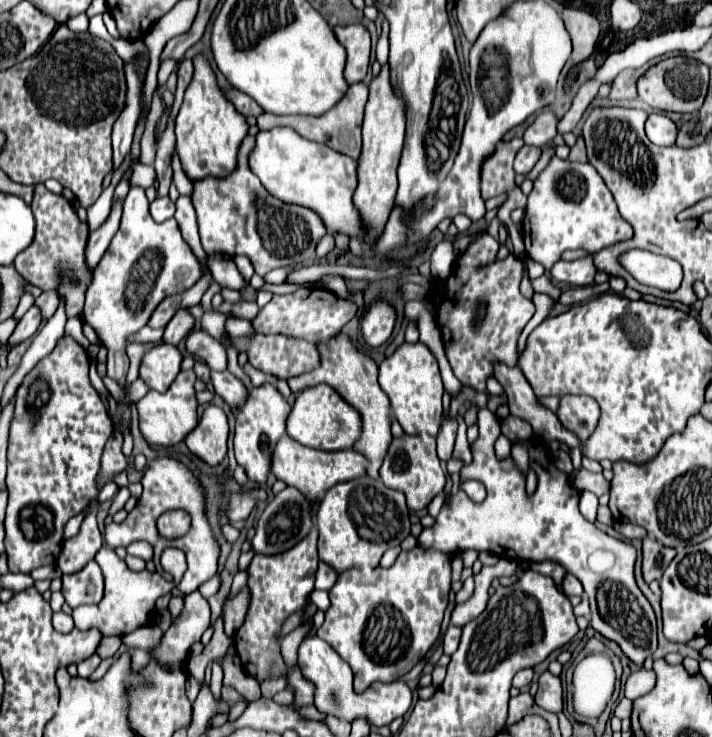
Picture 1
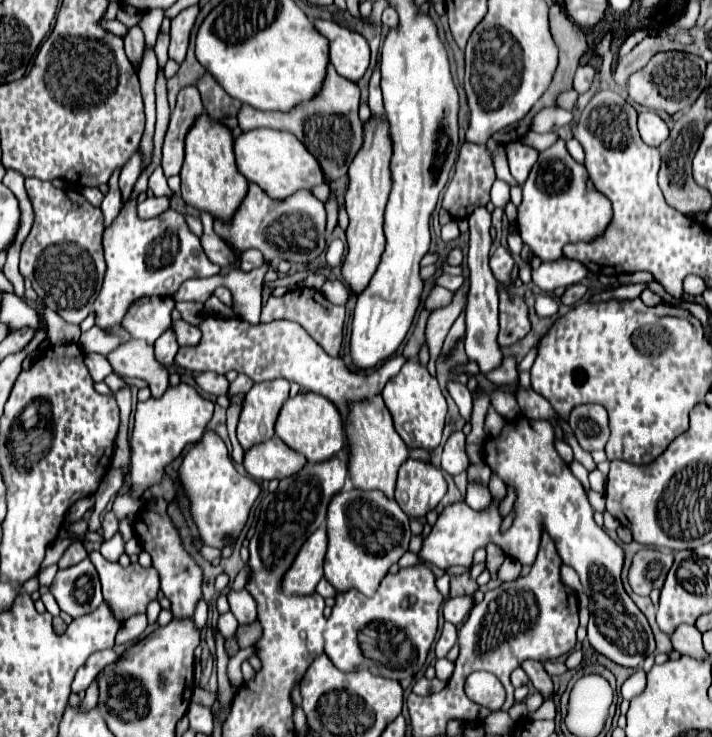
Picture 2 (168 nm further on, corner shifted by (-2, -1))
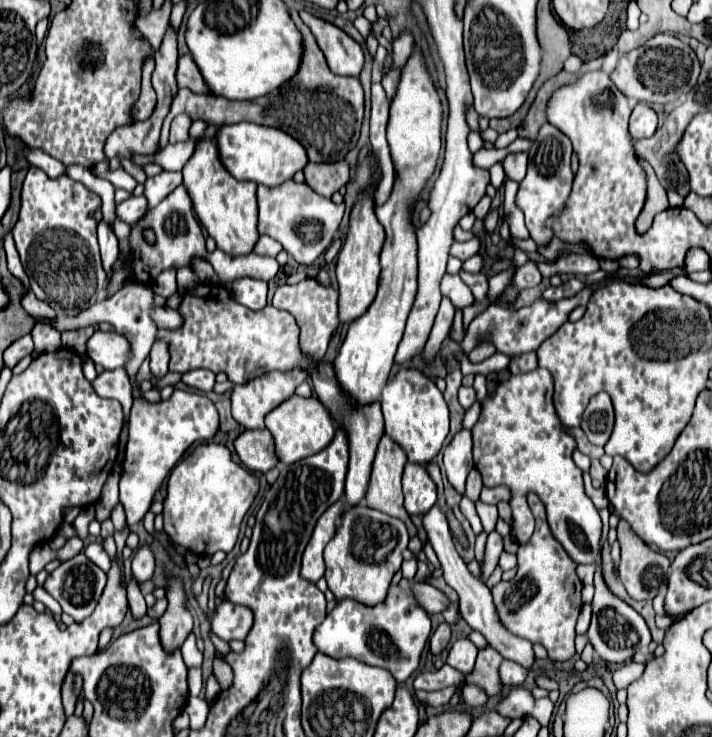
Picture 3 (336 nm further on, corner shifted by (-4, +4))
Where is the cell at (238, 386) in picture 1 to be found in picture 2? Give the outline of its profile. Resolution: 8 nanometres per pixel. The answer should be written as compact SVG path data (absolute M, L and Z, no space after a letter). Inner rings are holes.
M201 372L201 374L193 376L193 378L195 378L195 384L201 390L205 390L205 392L209 392L213 396L225 394L227 392L227 386L229 386L229 382L225 380L225 376L219 376L215 372Z

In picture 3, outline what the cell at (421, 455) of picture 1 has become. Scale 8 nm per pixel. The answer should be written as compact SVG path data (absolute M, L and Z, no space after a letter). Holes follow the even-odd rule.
M407 463L403 473L405 509L409 515L423 515L437 503L437 485L427 469L417 463Z

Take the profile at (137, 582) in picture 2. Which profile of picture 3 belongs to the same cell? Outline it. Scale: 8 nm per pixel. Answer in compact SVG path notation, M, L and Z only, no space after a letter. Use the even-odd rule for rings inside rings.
M89 543L89 547L85 549L85 555L87 555L95 565L99 565L103 571L109 571L111 559L109 559L109 555L105 553L103 545L99 545L99 543Z

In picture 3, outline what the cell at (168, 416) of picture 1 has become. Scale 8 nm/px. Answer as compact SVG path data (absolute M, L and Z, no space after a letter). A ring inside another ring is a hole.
M175 389L167 401L151 403L145 397L141 397L141 401L133 399L129 415L125 471L119 483L119 501L125 507L129 525L137 525L149 511L155 491L161 487L171 469L177 465L181 455L195 441L209 441L217 429L219 429L219 415L213 401L207 395Z

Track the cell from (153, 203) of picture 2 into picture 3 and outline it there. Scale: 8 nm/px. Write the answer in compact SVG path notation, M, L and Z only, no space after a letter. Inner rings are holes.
M131 195L121 205L117 205L115 213L117 213L119 219L127 221L129 225L133 225L133 223L137 223L147 213L147 201L145 201L145 197L133 197Z

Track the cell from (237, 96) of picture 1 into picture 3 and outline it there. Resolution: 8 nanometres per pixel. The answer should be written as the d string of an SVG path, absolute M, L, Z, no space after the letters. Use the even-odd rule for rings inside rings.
M181 55L179 57L179 67L177 67L177 83L179 87L187 87L193 93L211 93L209 87L205 85L201 71L197 69L195 61L191 55Z

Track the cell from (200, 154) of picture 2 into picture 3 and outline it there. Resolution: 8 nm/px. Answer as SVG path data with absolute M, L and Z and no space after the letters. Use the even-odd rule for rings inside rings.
M197 139L195 153L183 167L183 185L193 201L193 209L201 225L217 241L217 247L227 255L251 253L259 239L255 199L257 185L253 185L253 181L237 181L235 177L229 177L229 171L217 157L217 139Z

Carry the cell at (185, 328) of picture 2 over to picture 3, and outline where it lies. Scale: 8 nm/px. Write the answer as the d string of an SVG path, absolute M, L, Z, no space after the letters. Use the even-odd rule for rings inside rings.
M157 307L153 319L155 319L155 323L157 323L159 329L173 331L173 329L179 329L183 325L181 313L175 311L175 309L169 309L169 307Z

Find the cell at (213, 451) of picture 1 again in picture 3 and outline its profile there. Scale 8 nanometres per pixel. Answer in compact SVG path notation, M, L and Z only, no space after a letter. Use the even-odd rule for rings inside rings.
M201 443L183 461L179 461L169 475L167 497L163 503L165 531L177 545L181 545L189 551L195 551L197 555L213 555L215 551L229 553L237 543L241 521L243 521L245 513L249 511L257 491L259 491L259 479L255 477L255 473L237 465L231 457L231 451L225 445Z

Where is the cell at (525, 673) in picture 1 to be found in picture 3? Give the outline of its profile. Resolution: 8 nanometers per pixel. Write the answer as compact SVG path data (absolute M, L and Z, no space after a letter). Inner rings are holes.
M503 661L499 667L499 673L501 673L501 681L507 687L521 687L527 679L527 669L517 665L515 661Z

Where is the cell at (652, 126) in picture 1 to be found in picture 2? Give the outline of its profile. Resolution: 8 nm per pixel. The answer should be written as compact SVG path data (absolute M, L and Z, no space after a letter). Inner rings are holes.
M641 112L637 120L637 128L641 134L641 140L647 146L659 146L667 138L667 124L655 114L655 112Z

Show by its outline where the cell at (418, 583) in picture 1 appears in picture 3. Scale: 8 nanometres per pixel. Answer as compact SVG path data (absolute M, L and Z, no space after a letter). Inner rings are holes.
M401 579L397 585L389 587L389 593L381 605L361 605L359 601L337 601L335 609L317 627L313 641L317 649L333 659L353 657L367 665L387 669L397 683L407 681L419 667L423 647L427 645L431 633L431 619L417 601L413 601L413 589L409 579Z

